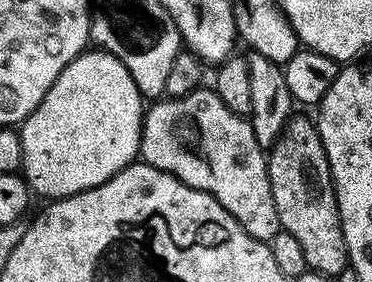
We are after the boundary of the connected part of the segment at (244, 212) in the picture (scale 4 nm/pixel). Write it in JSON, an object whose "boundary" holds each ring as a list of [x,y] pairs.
{"boundary":[[[199,86],[195,92],[180,98],[162,98],[151,104],[154,105],[145,109],[142,118],[141,159],[154,168],[172,174],[180,182],[216,198],[216,202],[220,202],[220,206],[224,206],[224,210],[228,210],[228,214],[236,218],[236,222],[240,222],[240,226],[252,234],[252,238],[269,242],[280,231],[282,223],[276,214],[276,202],[272,202],[266,169],[268,156],[256,142],[249,119],[226,107],[221,98],[206,86]]]}

